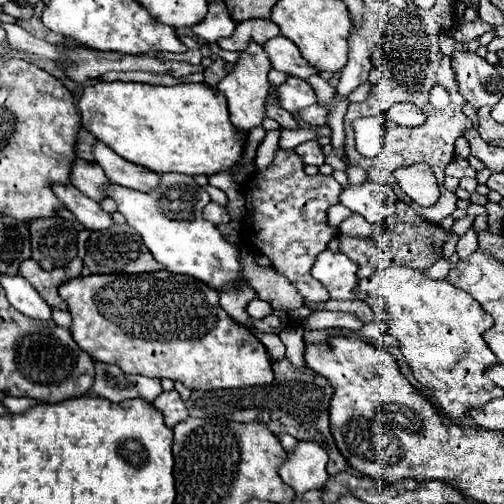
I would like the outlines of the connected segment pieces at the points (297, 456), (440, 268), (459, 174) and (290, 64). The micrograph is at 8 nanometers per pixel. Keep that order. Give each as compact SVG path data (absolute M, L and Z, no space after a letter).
M297 440L295 450L287 452L287 460L279 468L279 476L297 494L307 490L317 490L329 478L325 472L327 452L313 442Z
M441 258L441 260L437 260L431 268L427 268L423 274L427 274L427 276L433 278L433 280L445 280L445 278L447 278L447 272L449 272L449 260Z
M453 158L453 162L445 168L445 176L453 176L453 178L465 178L465 176L469 176L469 178L475 178L475 170L469 166L469 162L467 160L463 160L463 158Z
M277 36L269 42L265 42L263 48L269 54L271 66L279 72L293 74L293 76L299 76L299 78L309 78L309 76L317 74L317 70L307 60L303 60L301 52L285 36Z

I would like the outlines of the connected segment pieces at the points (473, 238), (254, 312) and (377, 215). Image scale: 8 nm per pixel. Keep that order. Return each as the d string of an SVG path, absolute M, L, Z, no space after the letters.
M471 228L471 230L467 230L467 234L463 238L459 238L457 254L459 254L459 258L465 258L465 256L473 254L475 250L477 250L477 232Z
M259 298L251 300L249 306L247 306L247 314L249 314L251 318L265 318L265 316L269 316L269 312L273 312L271 304L269 304L269 302L263 302L263 300L259 300Z
M363 182L361 186L345 186L341 194L341 204L351 212L361 214L371 224L381 224L387 216L395 212L395 192L387 184Z

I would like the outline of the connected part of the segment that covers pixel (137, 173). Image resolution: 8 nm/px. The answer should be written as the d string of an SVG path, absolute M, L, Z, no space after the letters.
M101 140L93 142L93 158L103 168L107 178L115 184L141 192L151 192L159 186L159 174L141 168L139 164L133 164L129 160L123 160L107 144L101 144Z

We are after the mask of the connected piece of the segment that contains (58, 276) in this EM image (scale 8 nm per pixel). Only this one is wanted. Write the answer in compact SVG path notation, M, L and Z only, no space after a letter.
M79 256L69 260L69 264L65 264L63 268L53 268L53 270L43 270L35 260L25 260L19 266L19 274L41 294L41 298L49 306L65 310L67 304L65 300L61 300L57 288L61 282L81 276L81 268L83 268L83 262Z

